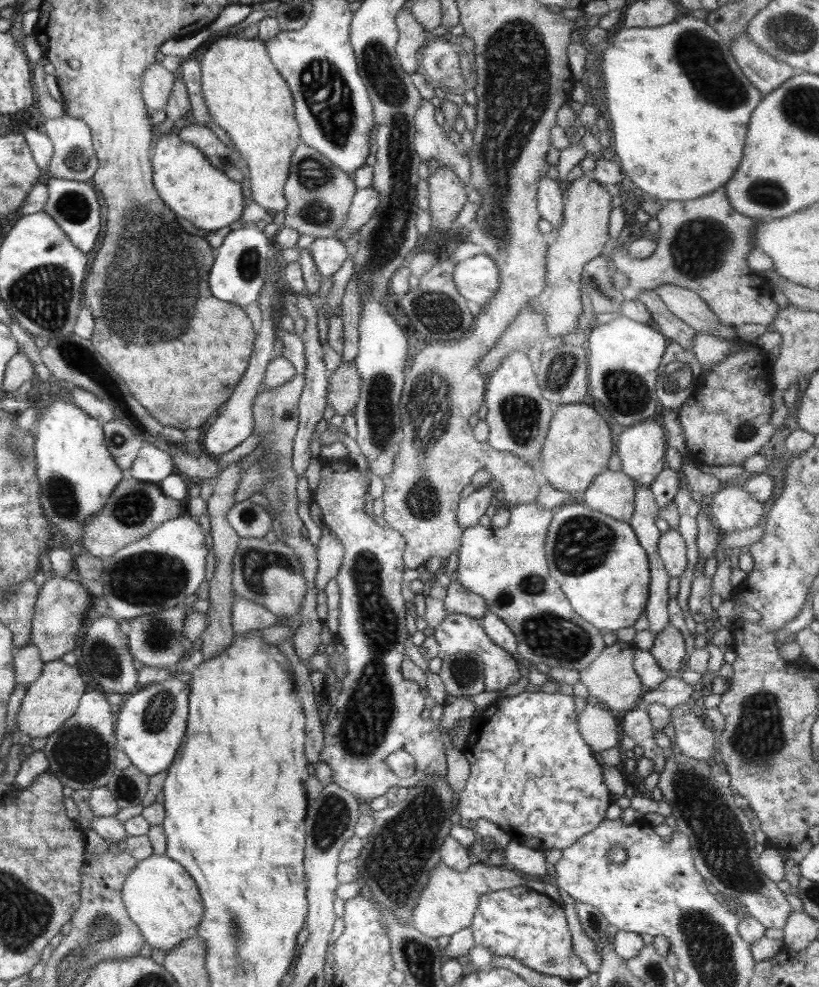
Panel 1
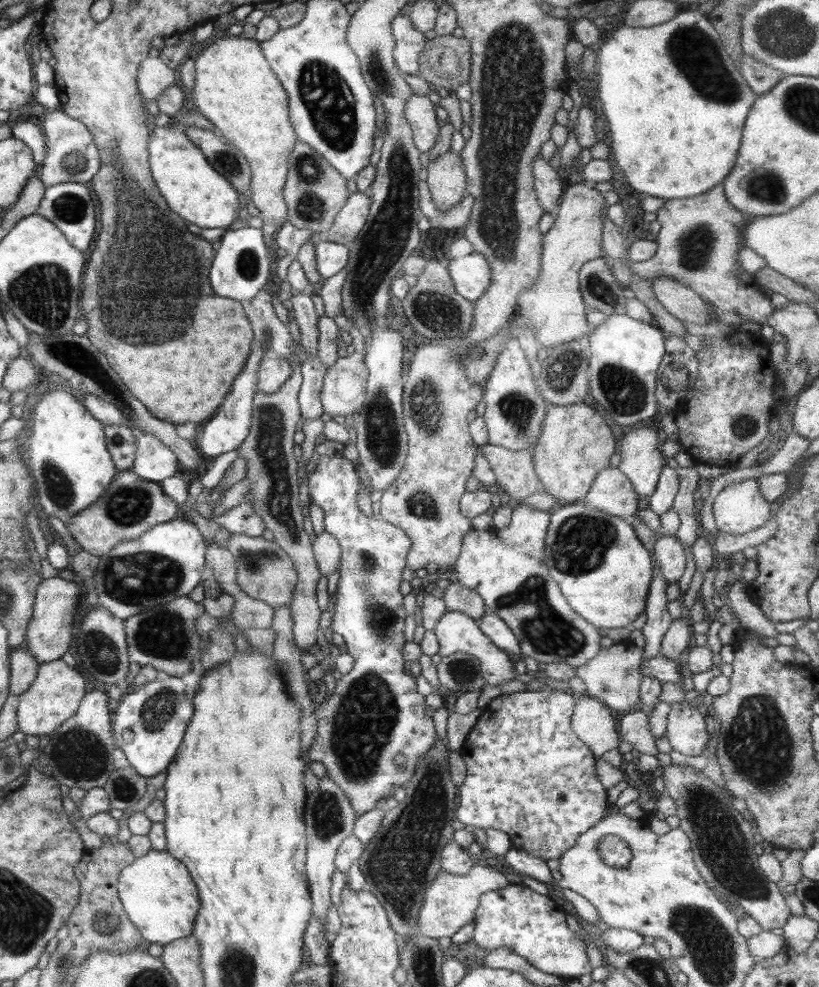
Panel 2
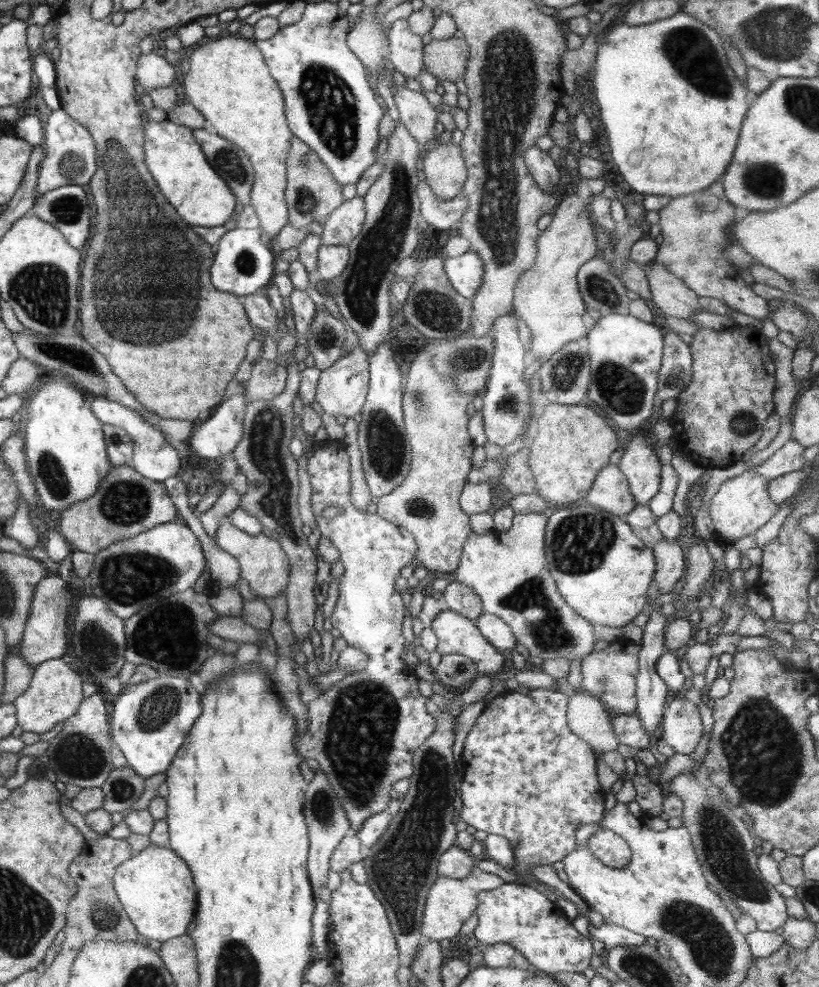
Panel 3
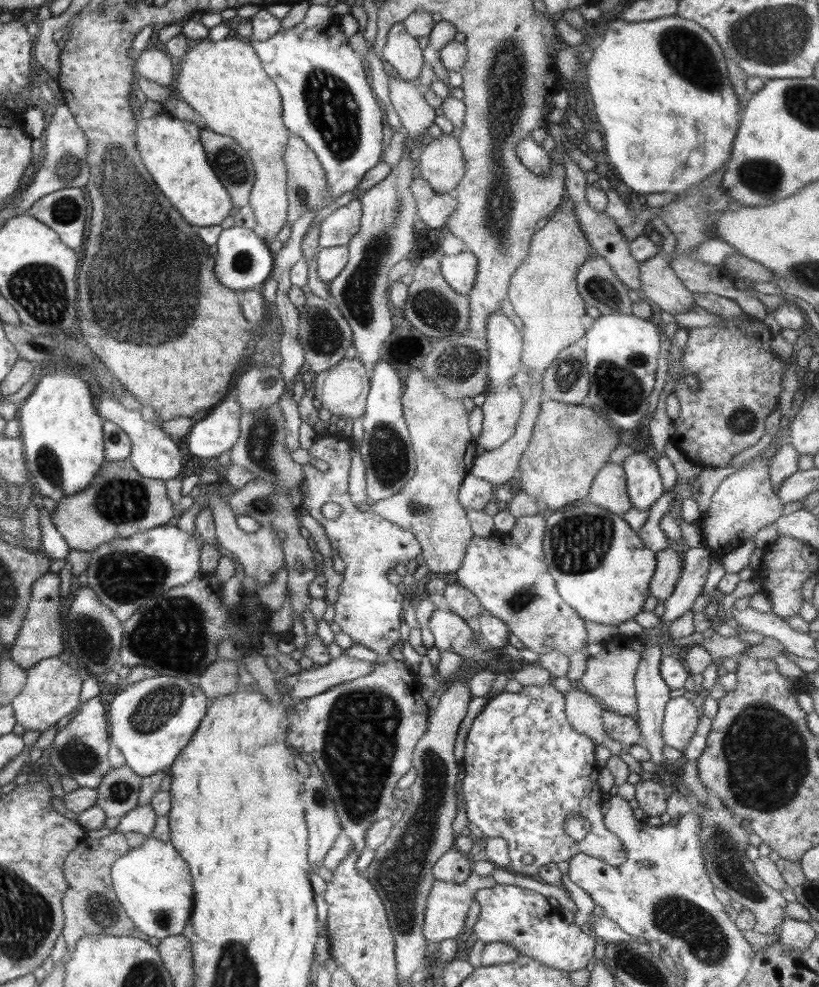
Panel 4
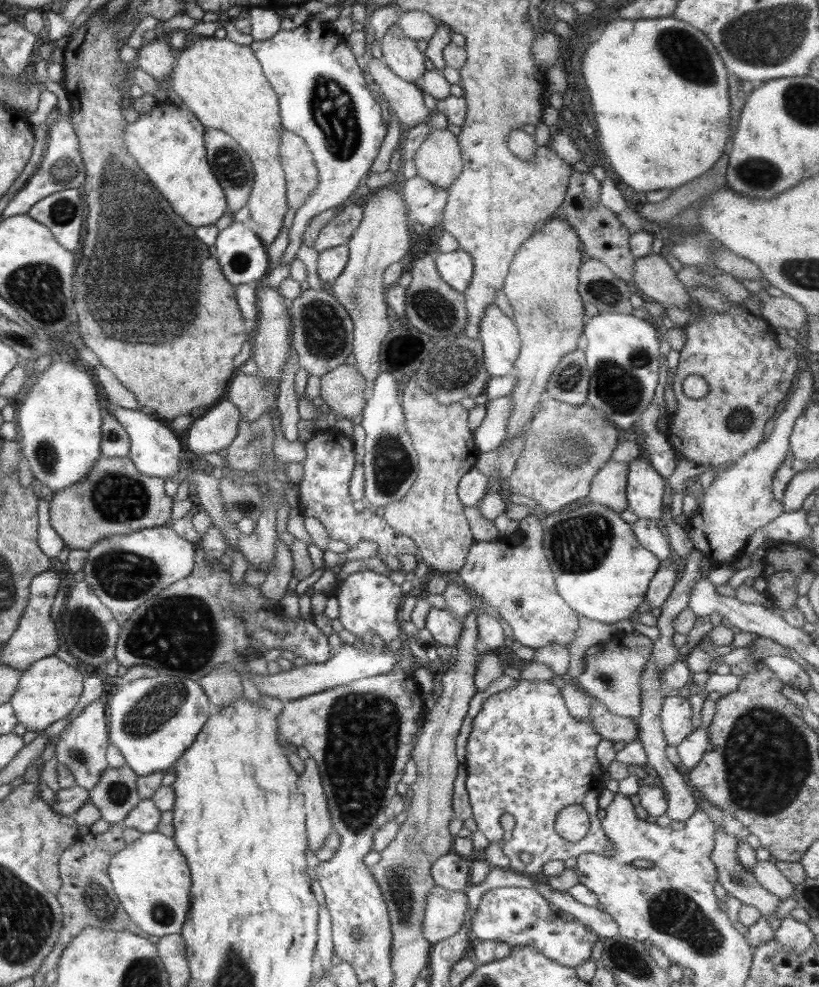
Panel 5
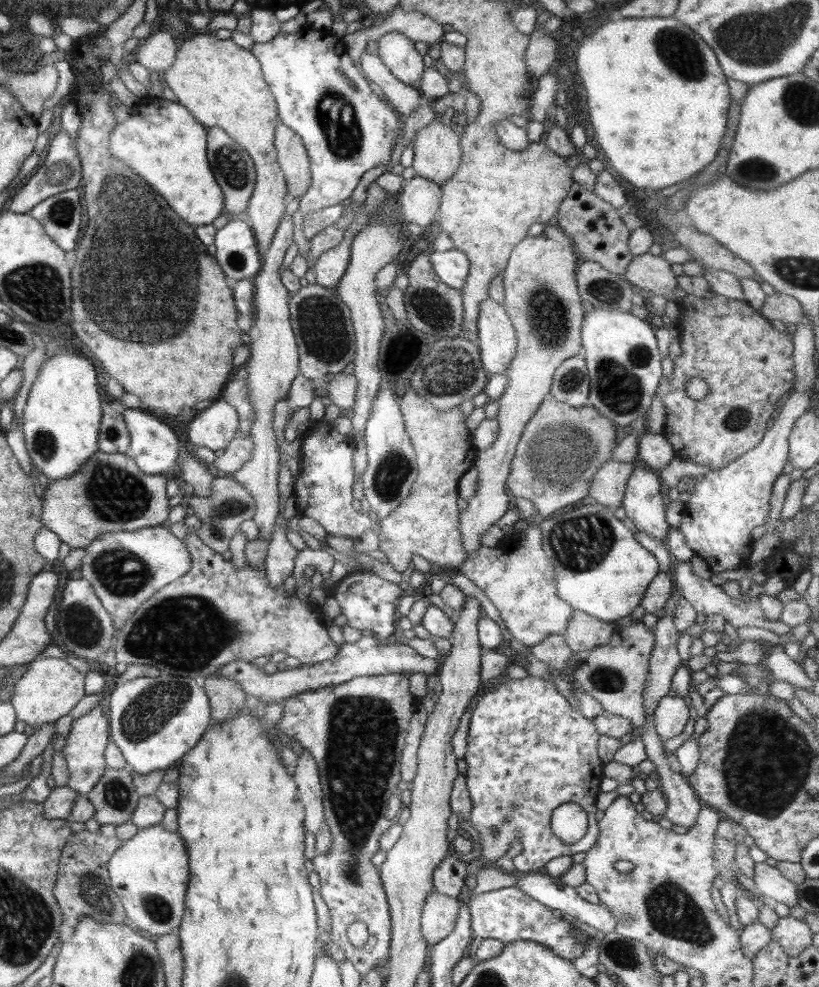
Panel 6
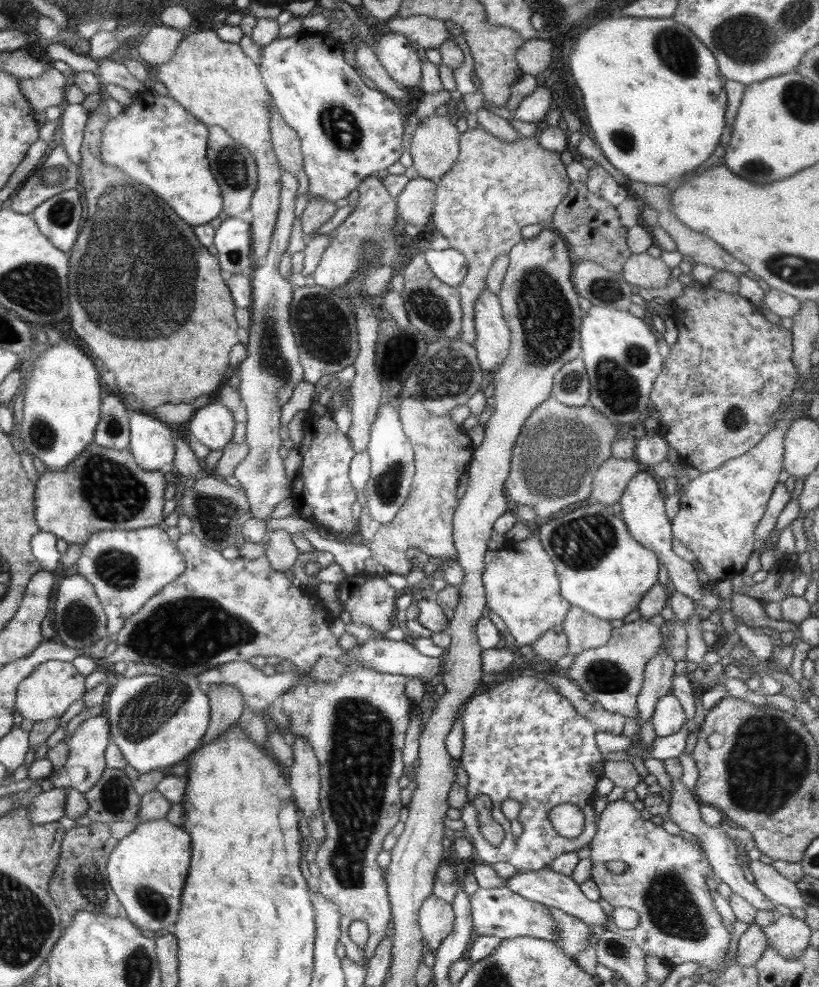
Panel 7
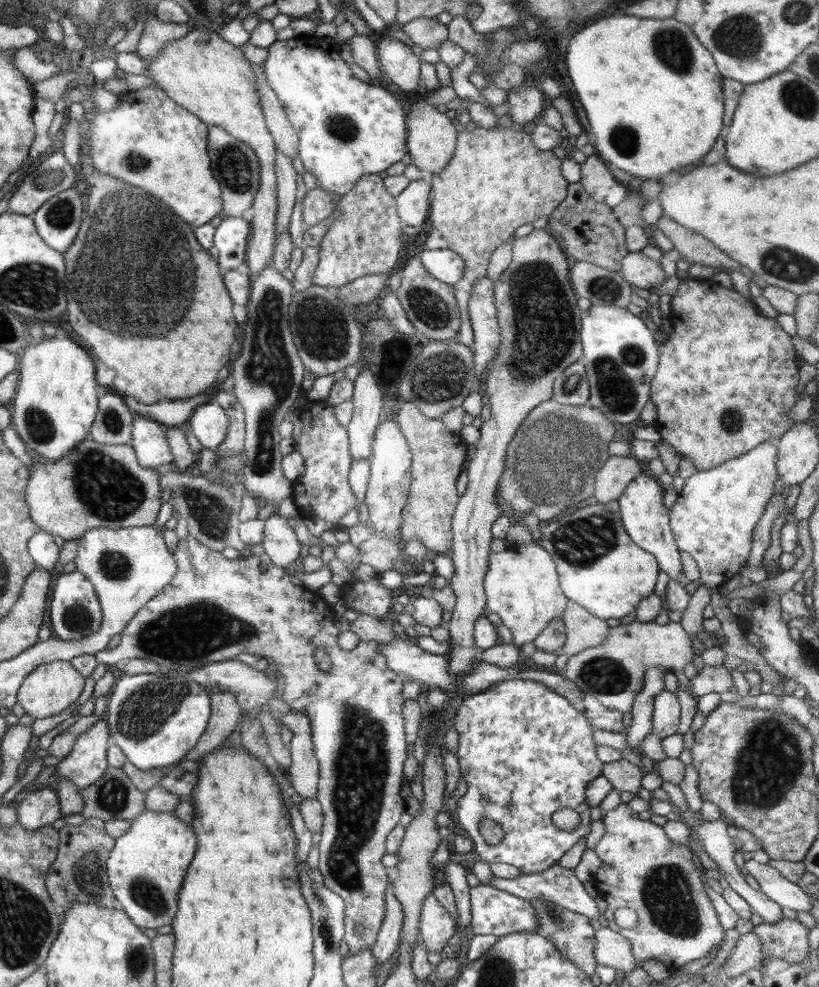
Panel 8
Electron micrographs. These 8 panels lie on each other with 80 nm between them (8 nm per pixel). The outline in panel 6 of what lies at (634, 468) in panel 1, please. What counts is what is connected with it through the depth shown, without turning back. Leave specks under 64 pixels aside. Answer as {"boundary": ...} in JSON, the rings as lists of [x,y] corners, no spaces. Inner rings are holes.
{"boundary":[[[637,462],[634,472],[628,477],[622,508],[639,531],[648,533],[663,547],[671,527],[666,520],[662,502],[661,480],[658,474]]]}

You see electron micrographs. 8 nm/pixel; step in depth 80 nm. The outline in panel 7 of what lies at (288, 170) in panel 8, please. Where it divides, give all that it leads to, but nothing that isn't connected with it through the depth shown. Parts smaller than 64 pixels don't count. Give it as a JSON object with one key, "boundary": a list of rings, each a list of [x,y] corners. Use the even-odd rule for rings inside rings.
{"boundary":[[[281,170],[281,191],[280,206],[277,221],[273,230],[269,251],[264,257],[262,266],[253,269],[251,277],[252,285],[252,306],[250,308],[250,338],[246,345],[247,356],[244,362],[238,364],[238,374],[240,385],[238,394],[247,410],[247,429],[246,438],[248,456],[235,468],[233,476],[244,488],[248,503],[250,503],[251,517],[267,521],[271,513],[280,502],[291,496],[291,480],[286,477],[284,470],[285,453],[281,447],[280,439],[280,419],[281,408],[292,398],[296,386],[304,381],[304,372],[299,362],[299,352],[296,348],[294,333],[289,322],[289,306],[293,299],[294,286],[282,278],[279,271],[280,257],[287,250],[287,246],[292,234],[292,227],[295,221],[294,206],[296,206],[296,194],[298,194],[298,179],[291,172]]]}

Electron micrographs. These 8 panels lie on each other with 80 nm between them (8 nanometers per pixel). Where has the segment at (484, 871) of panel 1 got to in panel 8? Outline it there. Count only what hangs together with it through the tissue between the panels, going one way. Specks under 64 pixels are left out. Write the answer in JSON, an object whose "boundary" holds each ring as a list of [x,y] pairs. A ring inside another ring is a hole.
{"boundary":[[[432,893],[424,899],[418,930],[419,940],[428,953],[441,953],[455,934],[453,916]]]}

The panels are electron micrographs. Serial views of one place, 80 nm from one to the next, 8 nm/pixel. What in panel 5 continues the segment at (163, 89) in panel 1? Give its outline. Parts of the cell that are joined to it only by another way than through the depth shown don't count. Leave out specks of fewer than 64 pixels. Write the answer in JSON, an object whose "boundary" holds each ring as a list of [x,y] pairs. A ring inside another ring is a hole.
{"boundary":[[[162,38],[144,42],[137,51],[133,65],[161,82],[168,78],[176,64],[172,49],[173,47]]]}

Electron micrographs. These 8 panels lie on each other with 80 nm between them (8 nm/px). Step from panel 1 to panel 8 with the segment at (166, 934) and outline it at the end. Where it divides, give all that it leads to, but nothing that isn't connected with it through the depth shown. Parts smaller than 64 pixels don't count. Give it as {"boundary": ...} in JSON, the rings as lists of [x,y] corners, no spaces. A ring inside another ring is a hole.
{"boundary":[[[148,809],[138,814],[128,832],[115,840],[106,866],[109,885],[134,925],[143,930],[172,925],[179,890],[197,852],[196,843],[192,826],[178,819],[174,812]]]}

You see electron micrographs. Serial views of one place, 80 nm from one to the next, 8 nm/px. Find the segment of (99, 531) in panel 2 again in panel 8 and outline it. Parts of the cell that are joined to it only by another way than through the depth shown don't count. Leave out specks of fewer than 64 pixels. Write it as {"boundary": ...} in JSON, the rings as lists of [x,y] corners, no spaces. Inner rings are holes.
{"boundary":[[[92,439],[85,440],[78,447],[70,451],[66,457],[58,461],[50,461],[40,457],[40,460],[32,458],[32,465],[29,470],[28,486],[25,490],[25,497],[28,506],[31,510],[31,519],[41,528],[42,531],[48,532],[48,534],[60,536],[66,540],[78,540],[87,530],[91,528],[130,528],[134,526],[150,526],[156,522],[156,517],[158,516],[158,511],[160,510],[160,505],[164,500],[164,495],[162,488],[159,483],[159,474],[156,469],[146,468],[140,466],[138,463],[134,449],[132,449],[131,444],[100,444],[99,442],[94,442]]]}

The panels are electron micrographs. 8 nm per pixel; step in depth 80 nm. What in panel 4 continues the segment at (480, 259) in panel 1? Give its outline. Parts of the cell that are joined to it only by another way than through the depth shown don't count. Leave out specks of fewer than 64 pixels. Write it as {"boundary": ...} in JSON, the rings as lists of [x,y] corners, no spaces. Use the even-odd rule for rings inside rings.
{"boundary":[[[470,251],[456,256],[439,256],[441,273],[446,282],[458,293],[467,296],[474,286],[477,275],[477,258]]]}

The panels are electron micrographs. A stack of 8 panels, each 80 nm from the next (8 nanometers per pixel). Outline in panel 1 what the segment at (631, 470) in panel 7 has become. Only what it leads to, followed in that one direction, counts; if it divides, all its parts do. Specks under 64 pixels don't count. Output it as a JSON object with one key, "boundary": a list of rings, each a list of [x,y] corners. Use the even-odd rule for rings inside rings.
{"boundary":[[[607,469],[584,491],[584,505],[622,522],[630,522],[635,509],[635,482],[624,472]]]}

